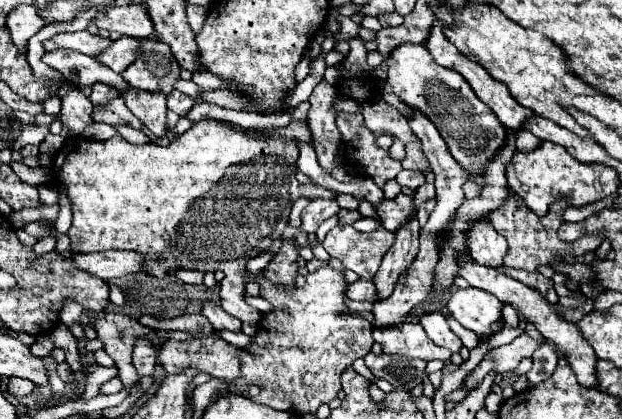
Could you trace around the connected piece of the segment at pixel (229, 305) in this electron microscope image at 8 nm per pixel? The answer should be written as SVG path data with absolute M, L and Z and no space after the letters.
M201 120L195 122L185 134L177 136L173 142L169 142L167 146L155 146L153 142L135 146L129 144L127 140L123 140L121 136L113 136L107 142L89 142L83 138L71 138L65 142L63 150L57 154L57 180L59 180L59 190L61 184L71 200L71 208L73 208L73 224L69 230L69 238L71 238L71 250L73 252L107 252L107 250L133 250L133 252L141 252L145 256L145 260L149 260L149 274L151 276L165 276L167 272L171 272L173 268L193 268L193 270L201 270L201 272L225 272L225 278L221 282L221 306L235 318L241 318L247 324L257 324L259 320L259 312L255 308L251 308L245 302L245 264L249 258L263 254L265 250L269 250L269 212L291 212L291 206L295 200L309 196L309 186L303 186L297 182L295 174L297 174L297 166L293 156L299 156L299 146L295 142L313 142L311 130L307 126L307 122L301 120L293 120L289 126L285 128L277 128L277 130L265 130L263 138L253 138L247 136L243 132L237 132L235 128L217 122L217 120Z

